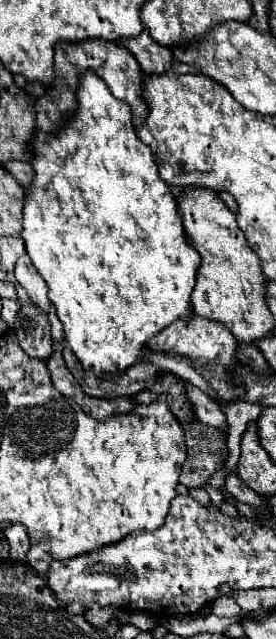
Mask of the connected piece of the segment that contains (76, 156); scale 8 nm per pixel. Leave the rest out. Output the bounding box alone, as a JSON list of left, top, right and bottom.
[22,72,200,376]

